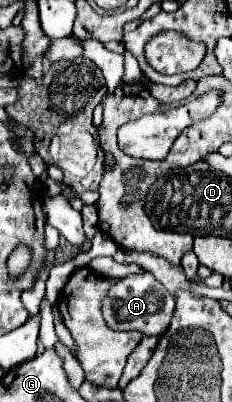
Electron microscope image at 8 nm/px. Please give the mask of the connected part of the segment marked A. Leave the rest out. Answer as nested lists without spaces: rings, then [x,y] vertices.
[[[144,272],[114,282],[108,296],[102,300],[102,312],[106,324],[114,330],[136,330],[144,336],[158,336],[164,334],[170,324],[174,312],[174,298],[150,272]]]

